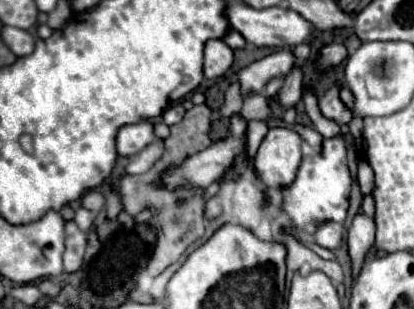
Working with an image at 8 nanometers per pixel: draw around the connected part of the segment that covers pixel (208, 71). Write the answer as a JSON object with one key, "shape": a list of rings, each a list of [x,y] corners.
{"shape":[[[211,39],[205,45],[205,77],[215,79],[221,77],[233,65],[233,49],[221,41]]]}

